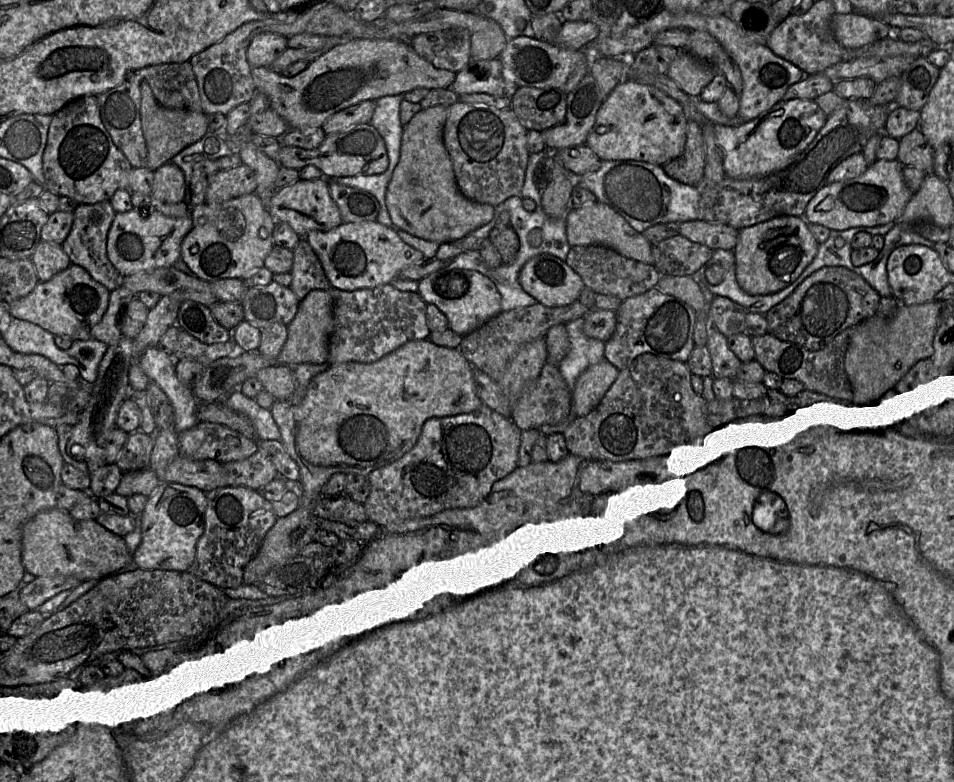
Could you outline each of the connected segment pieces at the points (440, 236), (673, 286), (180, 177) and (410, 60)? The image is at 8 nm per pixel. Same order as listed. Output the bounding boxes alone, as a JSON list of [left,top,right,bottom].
[[385,105,495,243],[656,276,707,314],[152,162,188,203],[251,38,457,129]]

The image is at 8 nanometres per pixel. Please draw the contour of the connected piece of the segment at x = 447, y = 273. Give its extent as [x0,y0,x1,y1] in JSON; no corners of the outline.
[418,269,502,336]

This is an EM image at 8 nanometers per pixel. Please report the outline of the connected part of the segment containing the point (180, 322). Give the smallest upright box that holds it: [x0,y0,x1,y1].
[176,300,233,344]

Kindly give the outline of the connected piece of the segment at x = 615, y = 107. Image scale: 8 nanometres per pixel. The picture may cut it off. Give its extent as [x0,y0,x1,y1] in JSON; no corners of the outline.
[586,78,687,166]

